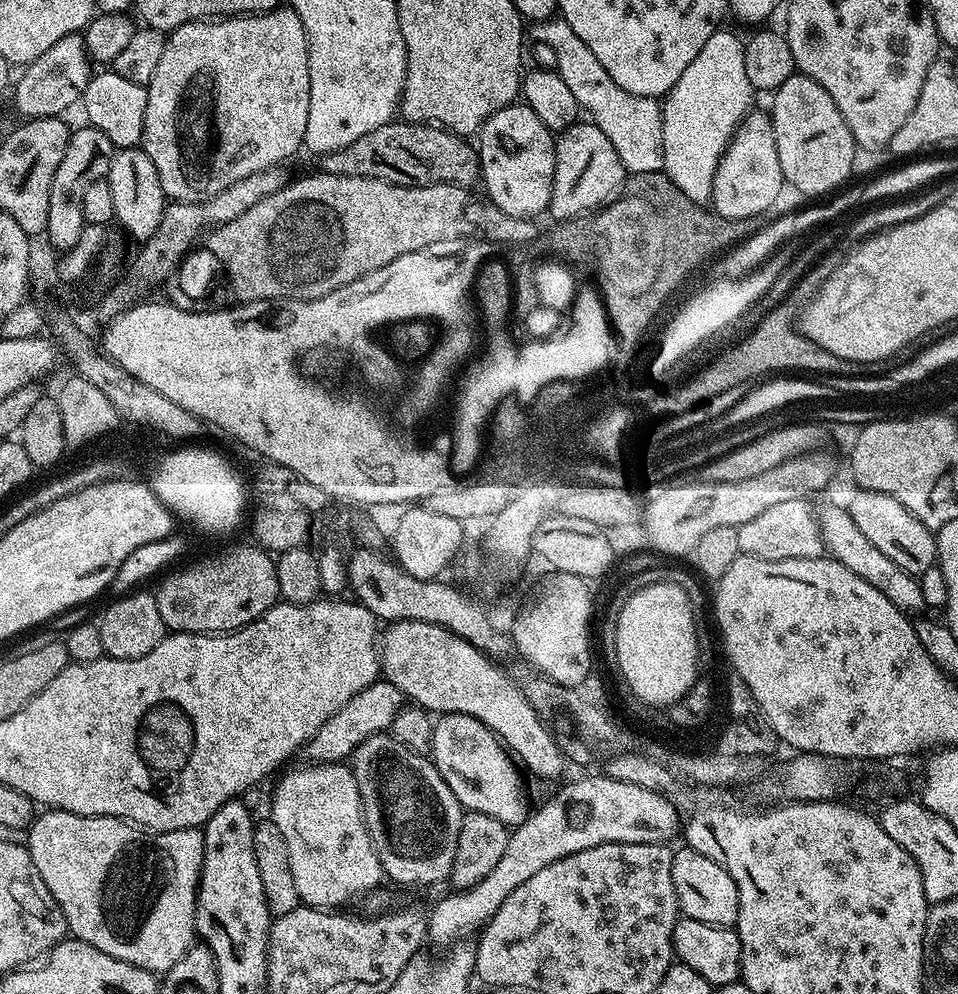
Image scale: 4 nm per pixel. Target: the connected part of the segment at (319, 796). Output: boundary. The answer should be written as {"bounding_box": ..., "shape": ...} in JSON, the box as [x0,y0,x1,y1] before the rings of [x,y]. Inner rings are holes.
{"bounding_box":[270,762,385,910],"shape":[[[319,762],[305,763],[305,768],[296,768],[293,772],[288,772],[276,784],[276,789],[272,792],[272,812],[270,818],[278,826],[282,833],[282,838],[286,838],[286,851],[290,853],[290,871],[294,874],[294,886],[298,886],[298,894],[301,901],[309,908],[323,908],[325,910],[340,910],[355,898],[359,892],[363,894],[371,893],[381,887],[380,880],[385,879],[384,868],[380,865],[380,859],[376,853],[375,846],[368,833],[368,828],[364,824],[364,811],[360,805],[360,795],[358,794],[358,784],[352,774],[352,769],[347,763],[337,762],[335,764],[322,764]]]}

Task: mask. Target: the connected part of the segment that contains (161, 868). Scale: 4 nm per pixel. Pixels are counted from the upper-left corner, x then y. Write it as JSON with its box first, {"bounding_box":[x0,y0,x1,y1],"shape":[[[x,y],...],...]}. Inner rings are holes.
{"bounding_box":[26,808,204,974],"shape":[[[61,808],[44,810],[41,813],[41,816],[39,813],[33,819],[31,828],[27,829],[26,847],[30,858],[34,858],[34,866],[38,866],[38,874],[42,874],[42,882],[46,882],[50,894],[54,894],[54,902],[58,902],[58,906],[66,918],[69,933],[75,939],[102,950],[102,954],[110,954],[110,958],[115,960],[130,962],[147,972],[157,974],[168,972],[170,966],[174,966],[174,962],[178,962],[178,958],[187,954],[196,936],[196,889],[200,886],[200,871],[204,861],[203,831],[200,828],[183,828],[173,832],[153,832],[129,821],[120,820],[116,816],[83,816],[73,812],[64,812]]]}

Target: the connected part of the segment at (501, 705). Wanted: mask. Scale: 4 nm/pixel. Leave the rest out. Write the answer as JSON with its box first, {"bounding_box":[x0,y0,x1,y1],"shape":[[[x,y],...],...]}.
{"bounding_box":[378,620,566,780],"shape":[[[397,620],[385,628],[388,629],[385,632],[383,629],[378,640],[383,679],[389,680],[413,705],[423,708],[429,714],[457,712],[473,716],[500,738],[501,744],[519,761],[529,777],[532,775],[540,780],[556,780],[563,774],[566,757],[556,743],[555,735],[550,731],[549,725],[541,720],[534,706],[526,702],[522,690],[513,682],[511,675],[494,665],[497,663],[494,663],[493,657],[485,656],[469,640],[458,638],[450,630],[437,624]]]}

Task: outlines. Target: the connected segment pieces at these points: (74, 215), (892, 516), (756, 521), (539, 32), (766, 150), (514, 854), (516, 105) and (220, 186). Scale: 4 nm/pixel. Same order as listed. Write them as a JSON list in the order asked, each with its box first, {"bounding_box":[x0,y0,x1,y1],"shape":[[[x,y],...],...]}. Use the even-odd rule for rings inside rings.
[{"bounding_box":[46,126,114,254],"shape":[[[83,126],[71,133],[66,146],[66,154],[62,154],[62,163],[54,174],[54,182],[50,186],[50,218],[46,239],[60,251],[60,254],[71,252],[78,242],[82,230],[86,227],[84,219],[84,195],[96,180],[103,180],[110,170],[110,162],[114,149],[110,138],[102,134],[102,130],[91,126]]]},{"bounding_box":[846,490,938,578],"shape":[[[856,490],[852,496],[852,501],[846,504],[846,510],[850,518],[854,518],[854,526],[890,558],[890,562],[898,562],[902,570],[906,570],[911,576],[919,578],[926,570],[930,570],[938,560],[936,555],[936,537],[933,529],[922,526],[898,498],[890,498],[890,494],[881,492],[866,492]]]},{"bounding_box":[738,500,825,562],"shape":[[[808,500],[781,502],[768,507],[763,514],[742,522],[738,528],[738,546],[745,556],[762,558],[770,562],[794,558],[818,558],[825,555],[824,538],[820,533],[820,518],[817,509],[811,508]]]},{"bounding_box":[528,18,664,175],"shape":[[[563,18],[537,21],[529,27],[528,34],[531,39],[542,40],[554,50],[555,71],[569,87],[581,109],[585,113],[590,112],[591,121],[613,142],[625,171],[631,175],[661,171],[664,166],[661,130],[664,114],[661,105],[660,108],[658,106],[659,101],[651,96],[630,94],[618,86]]]},{"bounding_box":[711,111,786,220],"shape":[[[749,111],[742,123],[736,127],[736,133],[728,144],[728,149],[720,156],[720,161],[712,183],[711,207],[722,218],[727,220],[750,220],[760,218],[760,215],[780,196],[780,187],[785,187],[786,181],[782,174],[782,166],[778,162],[778,142],[774,142],[774,126],[771,115],[767,111]]]},{"bounding_box":[428,774,682,946],"shape":[[[607,774],[588,776],[585,780],[576,780],[568,784],[557,796],[552,797],[542,808],[529,811],[528,817],[522,823],[511,829],[506,850],[502,859],[494,865],[494,870],[470,888],[453,891],[453,896],[444,896],[428,917],[428,940],[431,943],[451,946],[468,938],[468,935],[479,933],[488,921],[494,918],[496,911],[526,882],[526,878],[534,878],[538,870],[546,870],[554,862],[566,858],[570,854],[578,854],[582,850],[590,850],[603,844],[662,844],[677,839],[682,828],[682,816],[672,805],[671,800],[663,792],[646,790],[642,786],[634,786],[628,780],[613,780]]]},{"bounding_box":[478,102,556,216],"shape":[[[513,102],[490,114],[478,133],[483,191],[498,210],[515,216],[539,216],[552,197],[556,169],[554,133],[523,102]]]},{"bounding_box":[142,6,310,202],"shape":[[[290,6],[275,8],[273,12],[257,16],[229,16],[211,20],[195,20],[183,24],[167,33],[162,50],[162,59],[154,69],[154,78],[146,85],[146,122],[142,147],[144,153],[154,162],[162,190],[169,201],[198,202],[226,190],[234,182],[246,178],[255,172],[261,172],[273,166],[283,165],[296,151],[304,148],[306,122],[310,118],[310,66],[308,65],[308,39],[302,26],[302,18]]]}]

